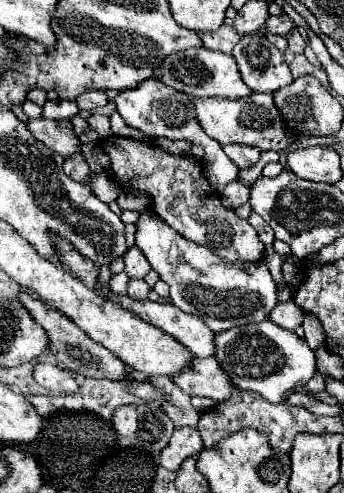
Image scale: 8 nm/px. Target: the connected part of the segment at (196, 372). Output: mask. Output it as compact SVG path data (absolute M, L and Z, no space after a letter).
M215 356L211 358L195 358L187 370L173 376L173 382L189 396L209 396L217 402L225 402L235 390L231 382L227 382L227 374L219 370Z

